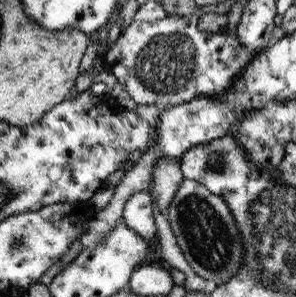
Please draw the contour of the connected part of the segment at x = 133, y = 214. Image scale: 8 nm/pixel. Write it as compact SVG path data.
M148 196L129 198L125 202L123 222L128 228L139 232L150 244L154 244L153 239L158 236L153 217L153 199Z

